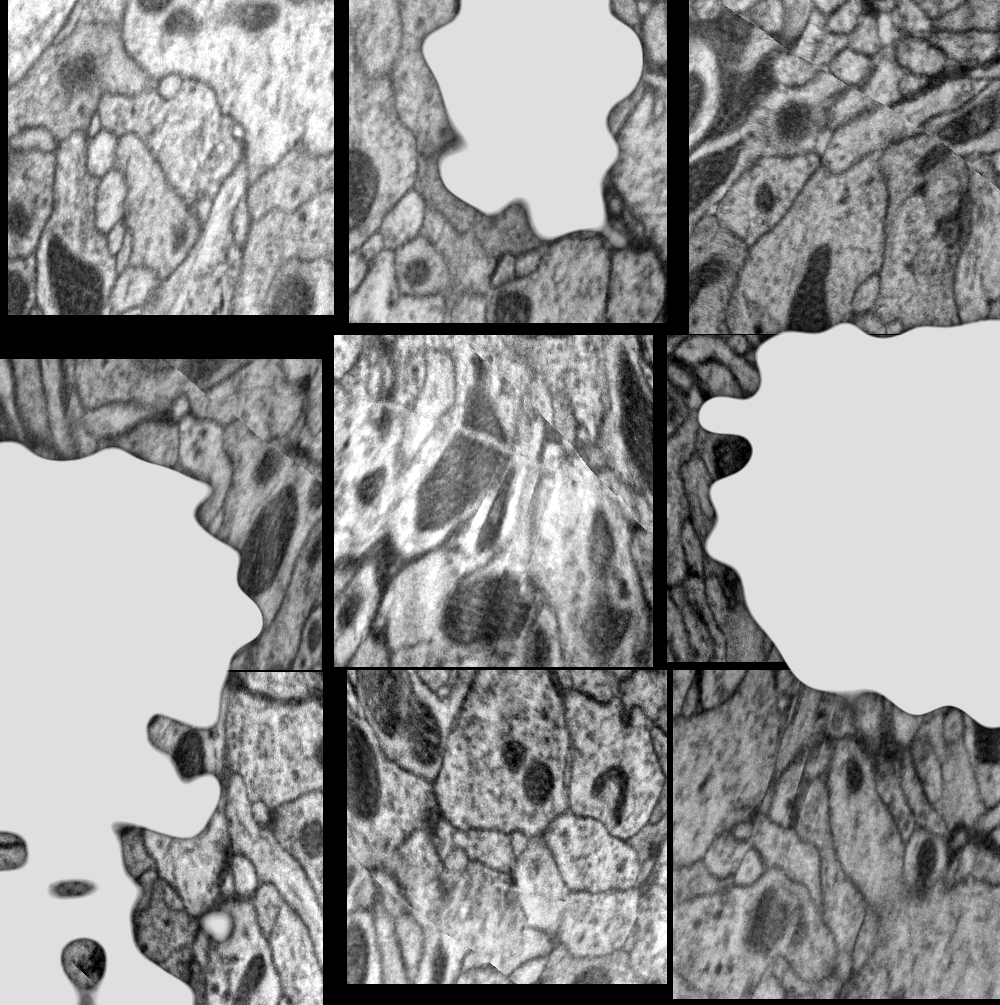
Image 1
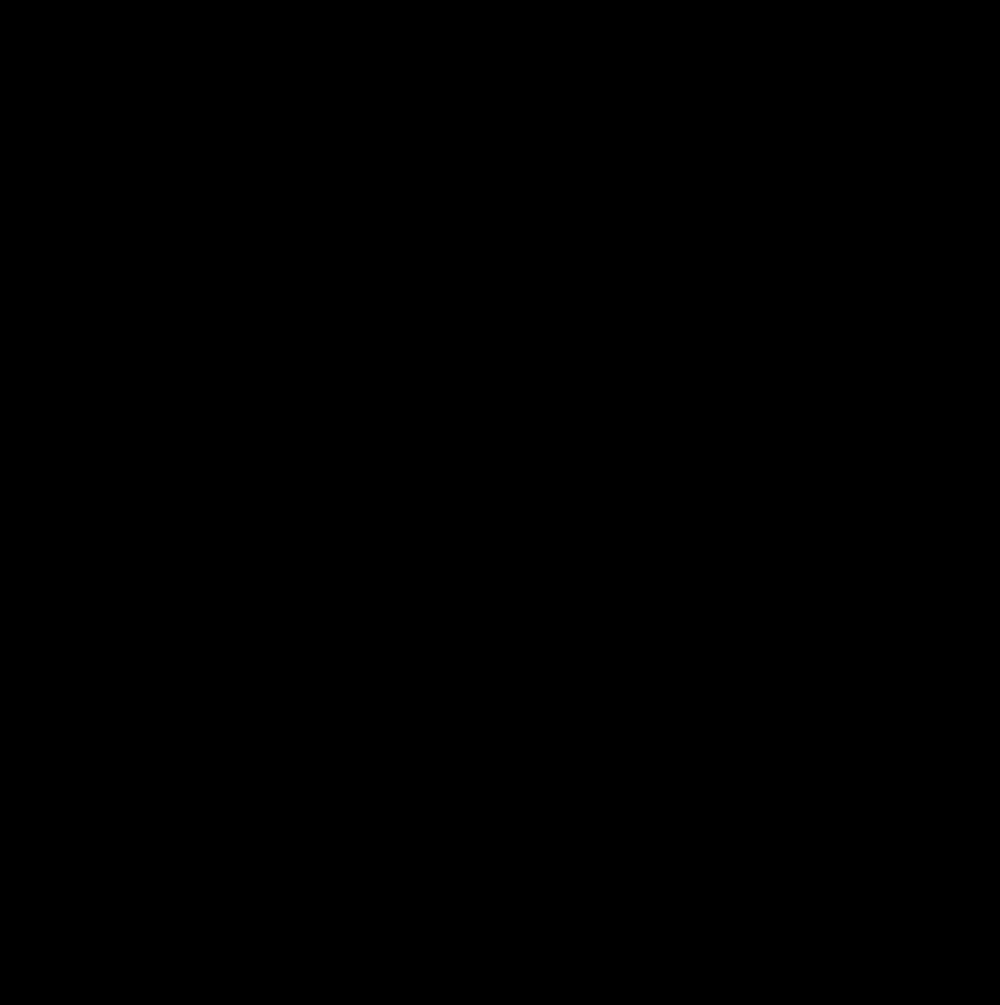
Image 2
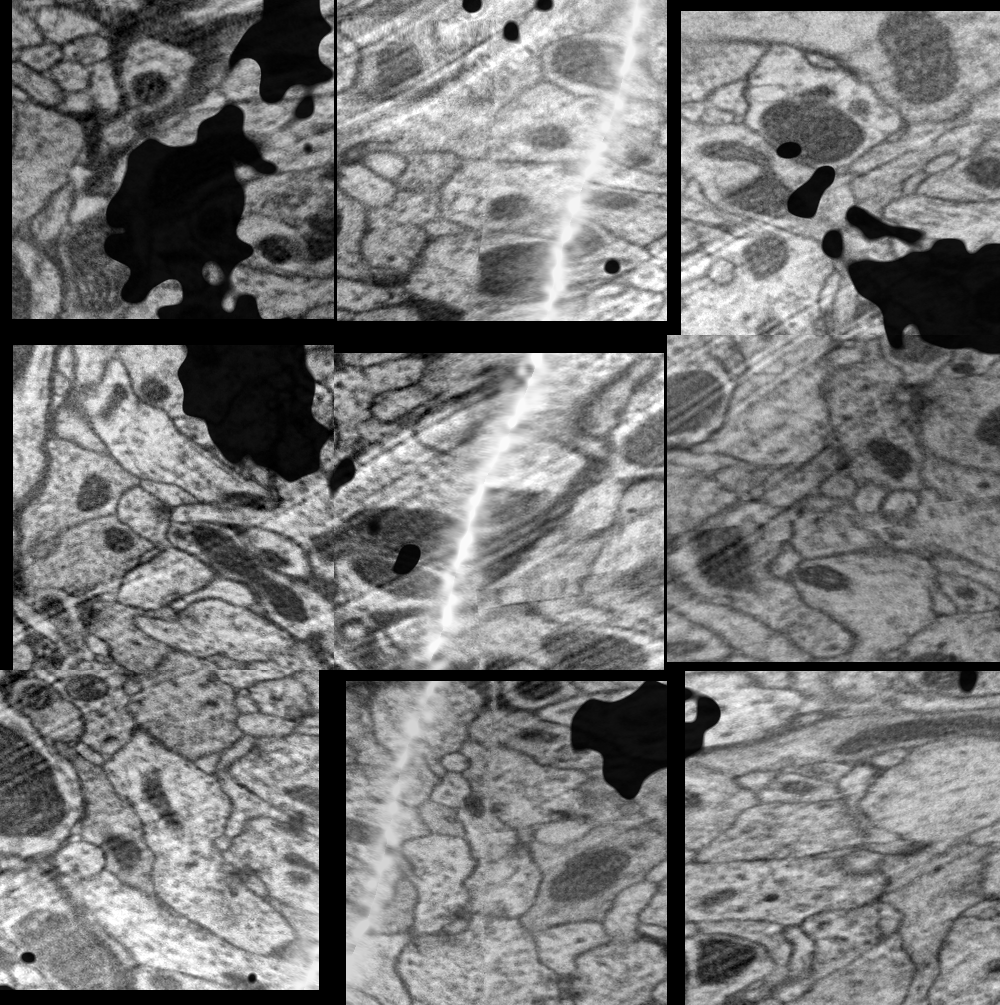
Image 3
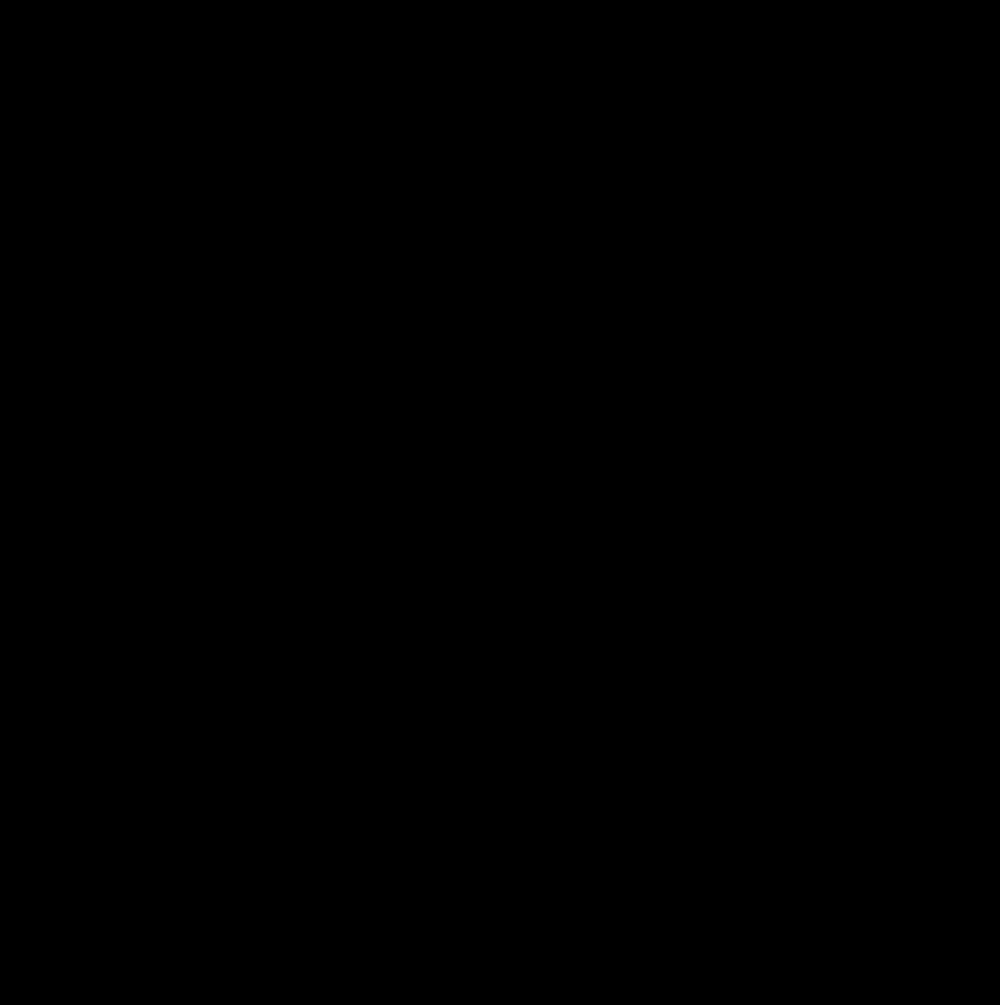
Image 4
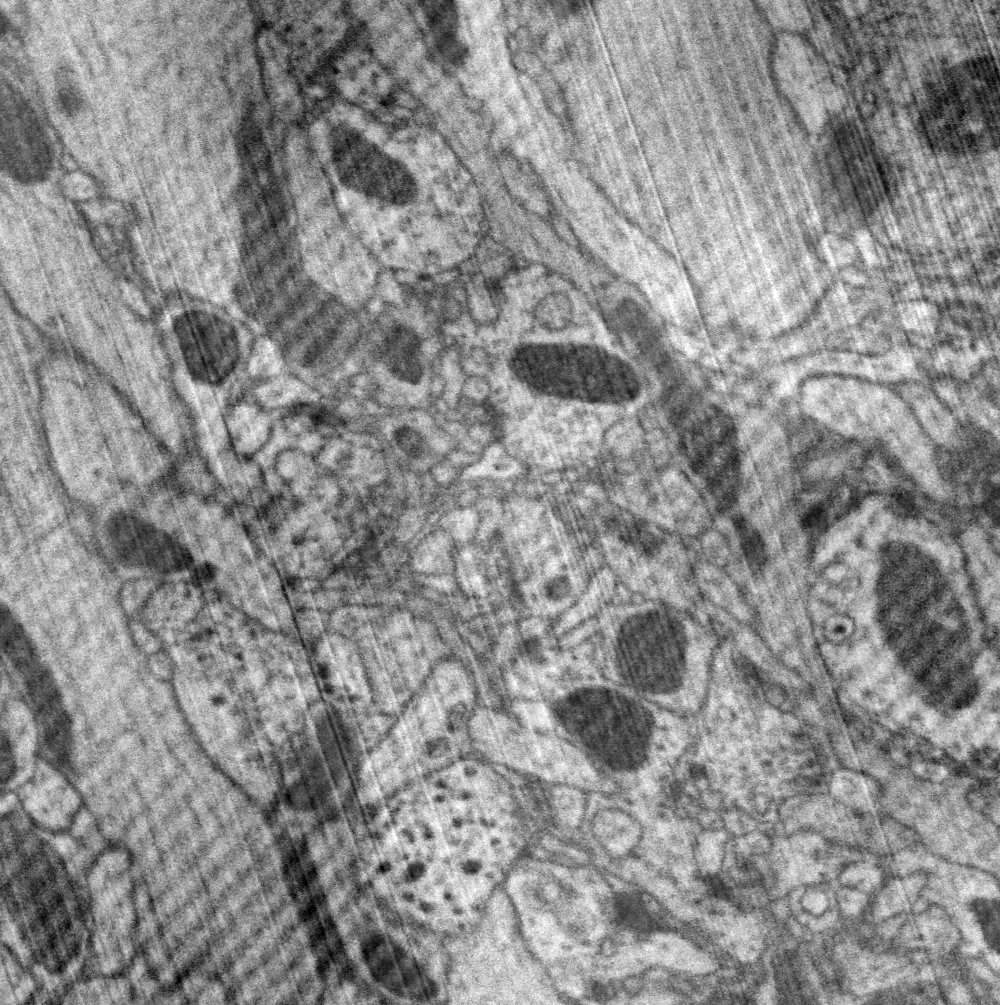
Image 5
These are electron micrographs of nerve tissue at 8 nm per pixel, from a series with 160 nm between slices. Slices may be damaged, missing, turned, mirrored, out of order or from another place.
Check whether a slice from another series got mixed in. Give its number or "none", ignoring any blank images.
5

